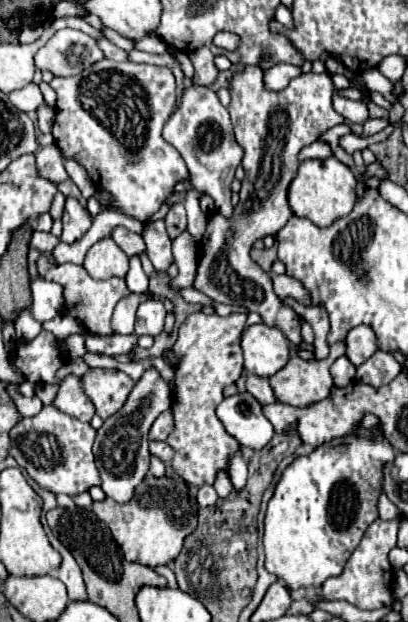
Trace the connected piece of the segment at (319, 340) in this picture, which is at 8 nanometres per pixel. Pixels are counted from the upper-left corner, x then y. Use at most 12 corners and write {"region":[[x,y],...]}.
{"region":[[281,298],[309,320],[315,336],[315,356],[327,358],[330,323],[321,306],[305,308],[295,298]]}

